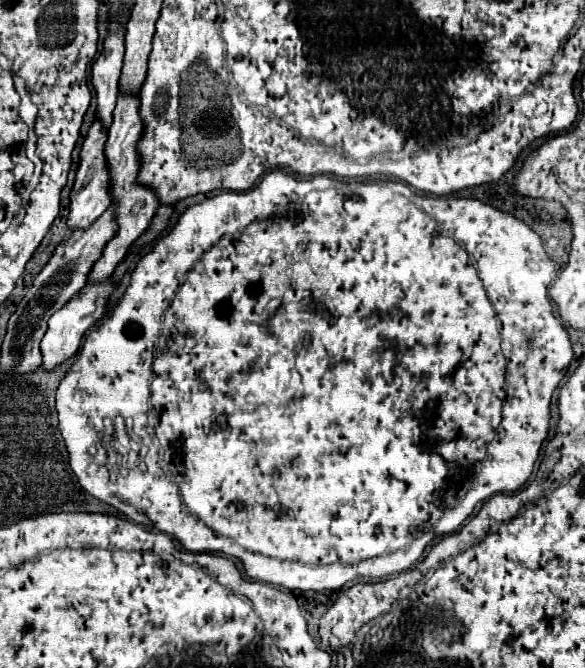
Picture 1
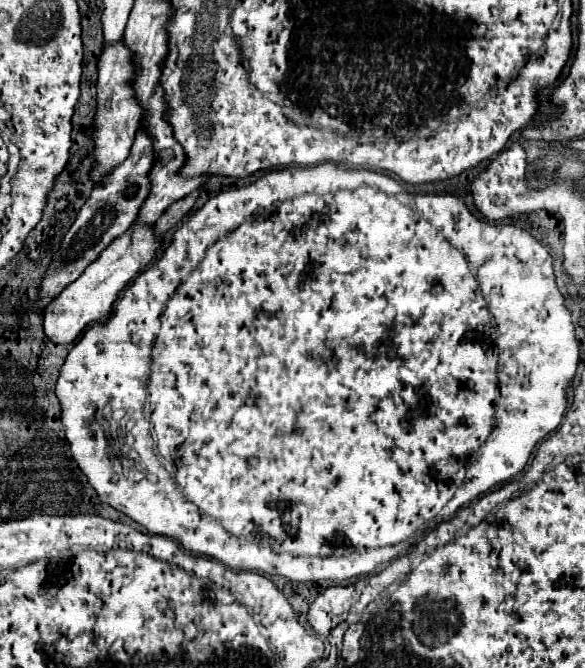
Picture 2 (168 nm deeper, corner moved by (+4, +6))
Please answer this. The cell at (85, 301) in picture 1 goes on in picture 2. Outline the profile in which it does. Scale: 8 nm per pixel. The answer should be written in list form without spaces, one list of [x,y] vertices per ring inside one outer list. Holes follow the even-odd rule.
[[[133,222],[127,232],[115,238],[115,242],[101,252],[97,262],[89,264],[85,272],[45,308],[45,334],[51,342],[71,344],[87,324],[109,318],[109,310],[117,300],[117,294],[141,268],[145,268],[155,258],[157,250],[161,248],[161,238],[155,234],[153,226],[155,224]]]

